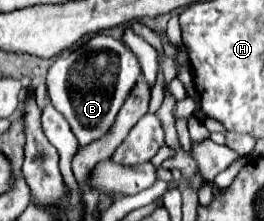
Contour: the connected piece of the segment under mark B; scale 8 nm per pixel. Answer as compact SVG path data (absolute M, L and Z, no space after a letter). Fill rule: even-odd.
M106 32L94 34L86 44L74 48L72 52L64 52L56 58L46 74L48 98L54 108L68 120L78 144L90 144L94 140L104 138L138 78L142 76L142 68L132 50L112 38Z

